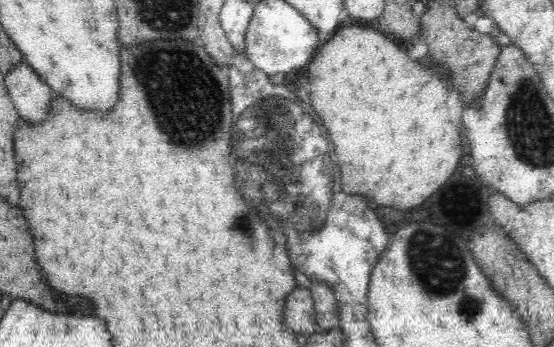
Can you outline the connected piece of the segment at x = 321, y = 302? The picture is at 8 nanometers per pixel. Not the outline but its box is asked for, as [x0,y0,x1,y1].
[311,281,340,330]

